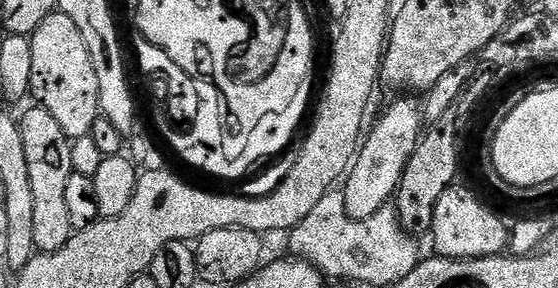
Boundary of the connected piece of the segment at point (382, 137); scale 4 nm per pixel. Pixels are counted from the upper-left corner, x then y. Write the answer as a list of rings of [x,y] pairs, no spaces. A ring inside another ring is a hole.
[[[397,97],[393,104],[368,128],[363,142],[347,172],[343,183],[345,208],[353,219],[370,219],[396,196],[407,161],[415,153],[423,134],[423,111],[412,103],[412,98]],[[349,179],[349,180],[348,180]]]

